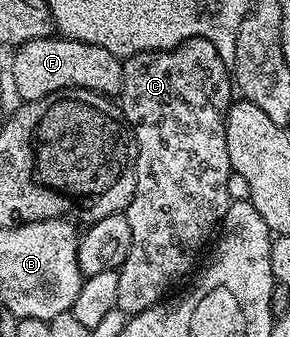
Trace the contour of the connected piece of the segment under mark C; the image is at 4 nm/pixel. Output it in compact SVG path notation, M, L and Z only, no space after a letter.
M205 37L181 41L181 45L168 51L146 51L123 59L117 102L135 134L135 192L125 212L133 241L119 271L115 306L128 317L160 302L166 296L163 294L194 265L207 238L214 236L222 224L223 214L232 202L229 177L233 172L225 141L227 110L233 102L231 91L233 95L232 72L221 61L221 53L213 49L213 41L205 41Z

